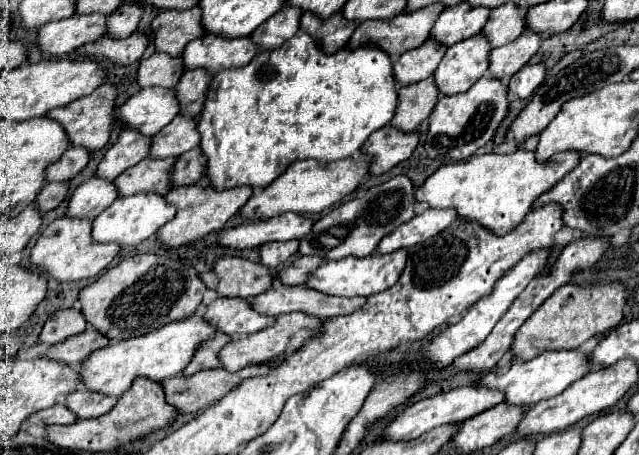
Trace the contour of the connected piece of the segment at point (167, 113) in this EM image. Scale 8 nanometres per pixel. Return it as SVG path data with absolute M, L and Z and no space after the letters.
M148 87L132 95L116 115L132 129L138 129L144 135L156 135L166 127L180 109L176 107L176 89Z

